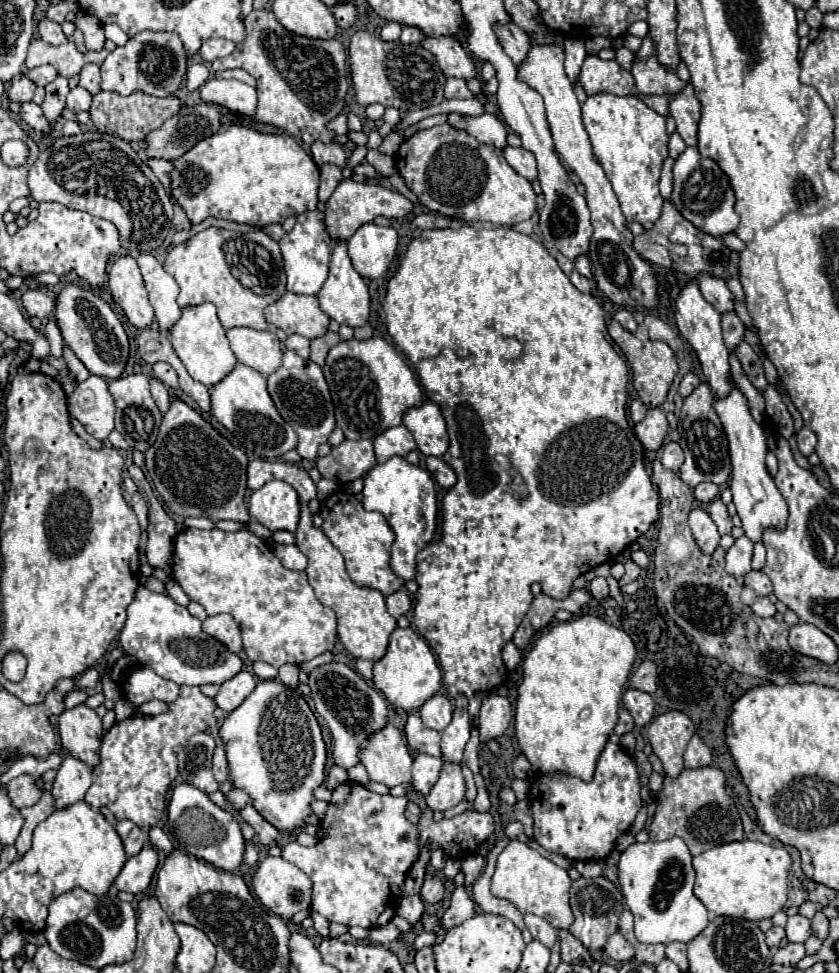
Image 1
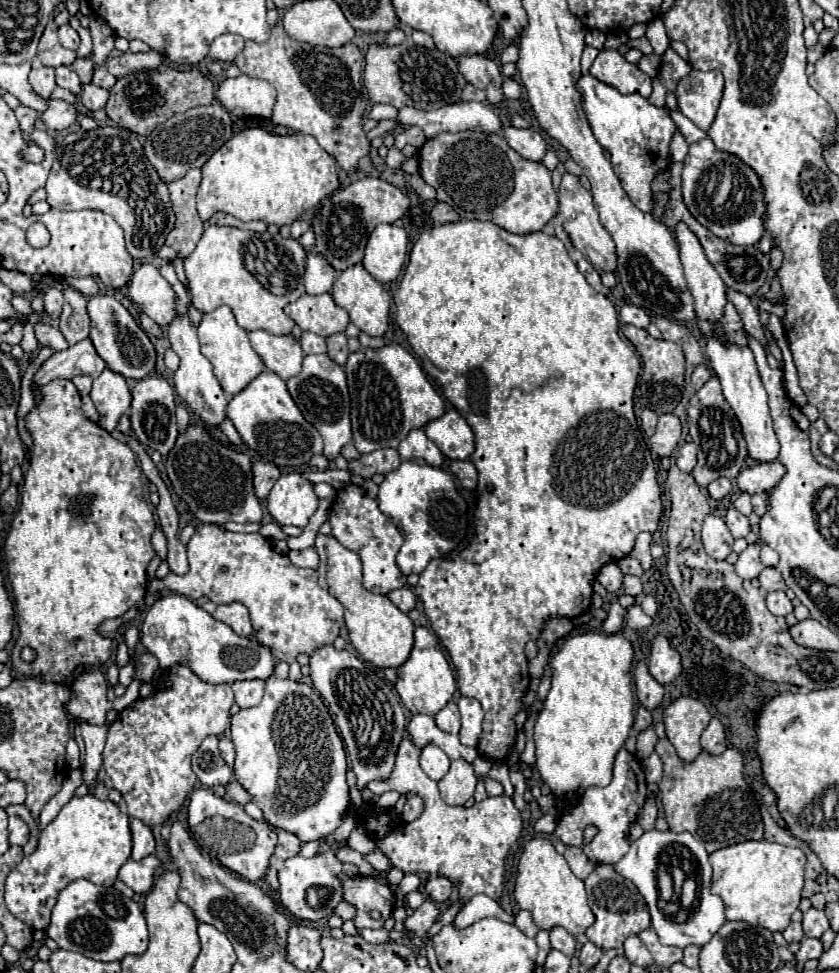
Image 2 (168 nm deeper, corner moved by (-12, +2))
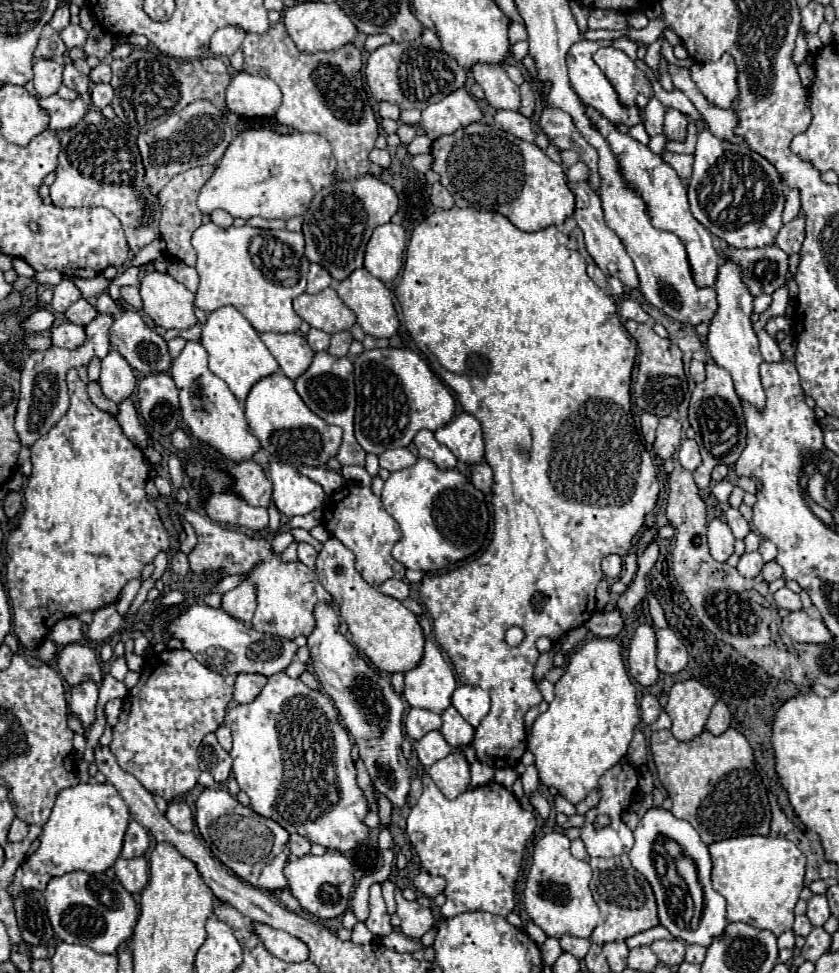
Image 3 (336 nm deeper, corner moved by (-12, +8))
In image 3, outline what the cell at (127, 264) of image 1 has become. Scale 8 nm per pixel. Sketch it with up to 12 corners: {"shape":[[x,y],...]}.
{"shape":[[169,274],[141,278],[143,312],[161,328],[189,328],[195,294]]}

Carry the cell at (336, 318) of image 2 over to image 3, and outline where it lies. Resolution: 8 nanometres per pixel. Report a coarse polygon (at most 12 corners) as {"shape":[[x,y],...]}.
{"shape":[[333,288],[307,292],[293,308],[311,328],[349,330],[355,314]]}

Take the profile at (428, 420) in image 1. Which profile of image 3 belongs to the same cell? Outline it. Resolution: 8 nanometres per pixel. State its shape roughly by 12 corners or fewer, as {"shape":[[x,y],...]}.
{"shape":[[461,412],[433,432],[457,460],[483,462],[483,434]]}

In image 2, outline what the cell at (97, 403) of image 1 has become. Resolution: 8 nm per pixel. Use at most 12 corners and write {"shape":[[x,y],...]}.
{"shape":[[105,368],[91,398],[99,424],[113,432],[131,406],[121,374]]}

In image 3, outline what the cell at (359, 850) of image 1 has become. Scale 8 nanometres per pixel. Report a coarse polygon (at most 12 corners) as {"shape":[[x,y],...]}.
{"shape":[[381,884],[371,886],[369,918],[365,926],[375,936],[393,928],[381,896]]}

